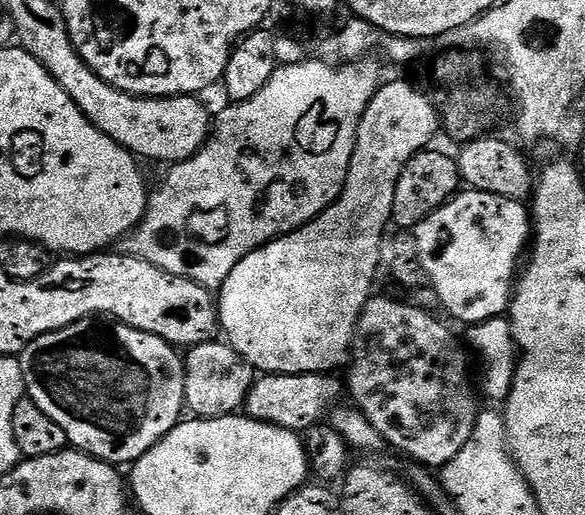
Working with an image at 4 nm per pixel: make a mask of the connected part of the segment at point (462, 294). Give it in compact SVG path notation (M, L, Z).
M462 190L448 203L430 212L424 222L413 228L412 234L416 238L420 262L428 274L430 286L438 295L439 305L443 309L446 307L460 323L473 326L509 313L516 277L532 240L532 216L523 201L500 198L500 194Z

